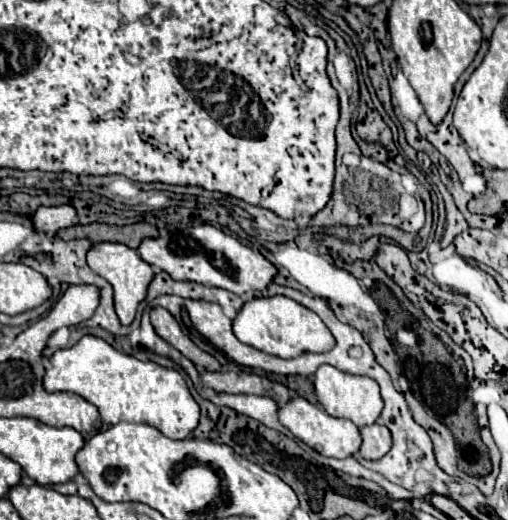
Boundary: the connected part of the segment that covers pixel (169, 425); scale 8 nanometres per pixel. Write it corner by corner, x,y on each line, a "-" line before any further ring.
83,336
75,346
57,350
51,356
51,368
45,372
43,386
47,392
79,394
97,406
105,424
145,422
167,438
185,438
199,424
199,406
177,370
141,362
97,336

